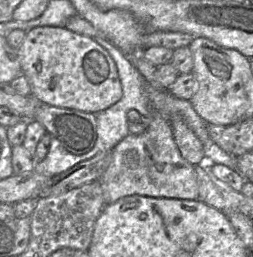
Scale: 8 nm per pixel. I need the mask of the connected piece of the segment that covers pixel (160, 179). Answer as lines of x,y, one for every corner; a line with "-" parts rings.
150,111
147,128
142,134
127,135
111,150
111,162
99,181
102,185
105,205
131,195
198,200
195,166
181,155
174,141
169,120
154,111

